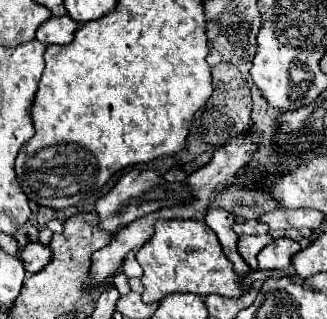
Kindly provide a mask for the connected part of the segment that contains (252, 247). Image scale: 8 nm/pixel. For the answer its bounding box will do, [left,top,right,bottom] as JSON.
[239,235,273,269]

